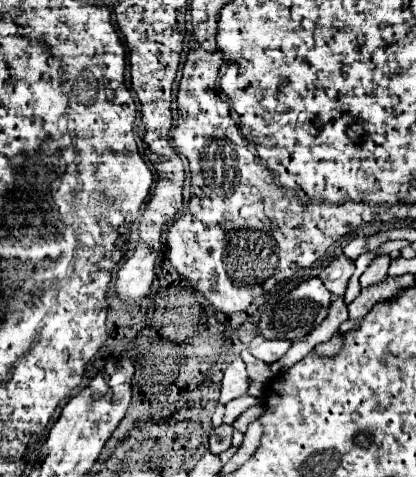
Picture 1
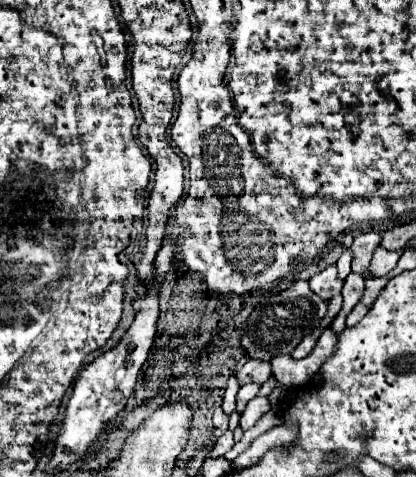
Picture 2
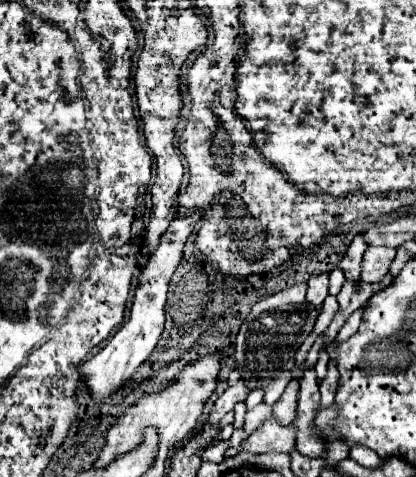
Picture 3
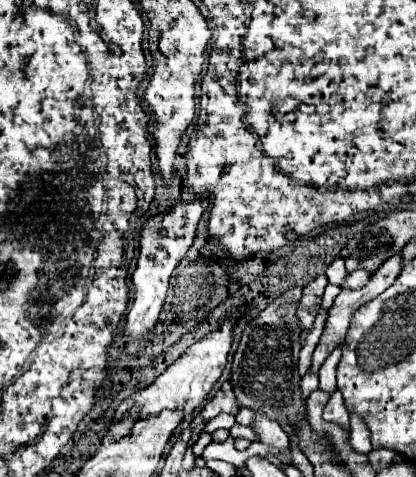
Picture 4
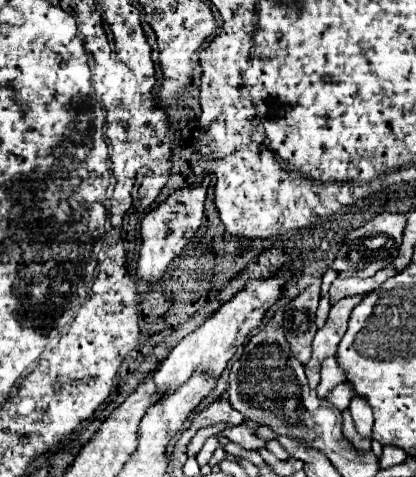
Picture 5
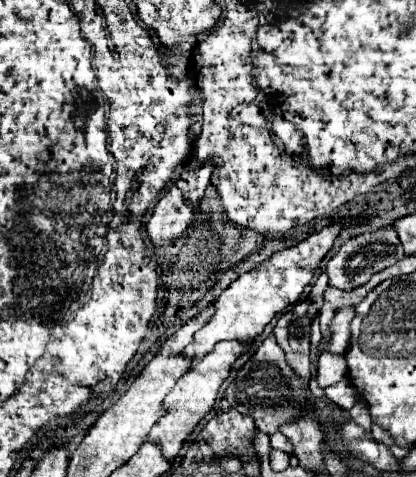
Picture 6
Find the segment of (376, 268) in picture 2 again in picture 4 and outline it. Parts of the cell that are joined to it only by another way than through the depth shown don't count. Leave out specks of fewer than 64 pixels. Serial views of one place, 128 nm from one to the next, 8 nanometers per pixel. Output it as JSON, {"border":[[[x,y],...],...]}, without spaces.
{"border":[[[358,268],[358,270],[350,272],[350,276],[348,276],[348,280],[346,280],[344,288],[362,288],[362,286],[366,286],[366,284],[368,284],[370,276],[372,276],[372,274],[370,274],[368,270]]]}

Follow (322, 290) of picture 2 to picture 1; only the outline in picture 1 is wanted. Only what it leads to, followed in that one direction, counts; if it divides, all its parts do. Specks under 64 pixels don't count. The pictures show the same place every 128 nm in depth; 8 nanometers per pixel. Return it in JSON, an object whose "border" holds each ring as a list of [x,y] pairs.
{"border":[[[340,254],[328,266],[324,266],[318,276],[322,278],[322,282],[326,284],[326,288],[332,294],[342,296],[346,292],[346,286],[348,286],[352,272],[354,272],[354,262],[350,258],[346,258],[344,254]]]}

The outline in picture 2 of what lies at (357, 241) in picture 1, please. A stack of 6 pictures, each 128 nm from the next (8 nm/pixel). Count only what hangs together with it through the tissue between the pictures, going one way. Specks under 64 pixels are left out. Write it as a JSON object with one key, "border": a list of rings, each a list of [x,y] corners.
{"border":[[[346,248],[336,264],[338,264],[338,276],[344,280],[352,272],[352,250]]]}

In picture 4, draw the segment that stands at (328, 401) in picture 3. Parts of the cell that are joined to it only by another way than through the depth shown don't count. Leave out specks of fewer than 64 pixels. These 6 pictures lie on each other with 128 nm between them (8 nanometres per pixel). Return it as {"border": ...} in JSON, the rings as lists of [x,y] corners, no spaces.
{"border":[[[340,344],[330,356],[328,360],[322,364],[318,376],[320,376],[320,390],[324,390],[326,394],[334,394],[338,388],[336,388],[336,368],[338,368],[338,362],[340,362],[340,356],[342,356],[342,348],[344,344]]]}

